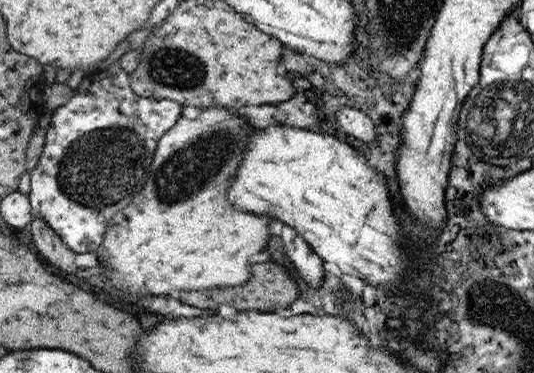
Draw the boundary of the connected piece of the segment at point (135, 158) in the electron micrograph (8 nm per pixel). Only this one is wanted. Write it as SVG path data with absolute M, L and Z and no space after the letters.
M109 65L102 70L85 73L75 95L65 105L53 109L43 152L29 177L32 217L43 218L75 254L97 250L106 238L110 219L126 209L143 190L159 138L177 123L179 113L181 105L178 101L136 94L129 87L129 74L121 66Z

